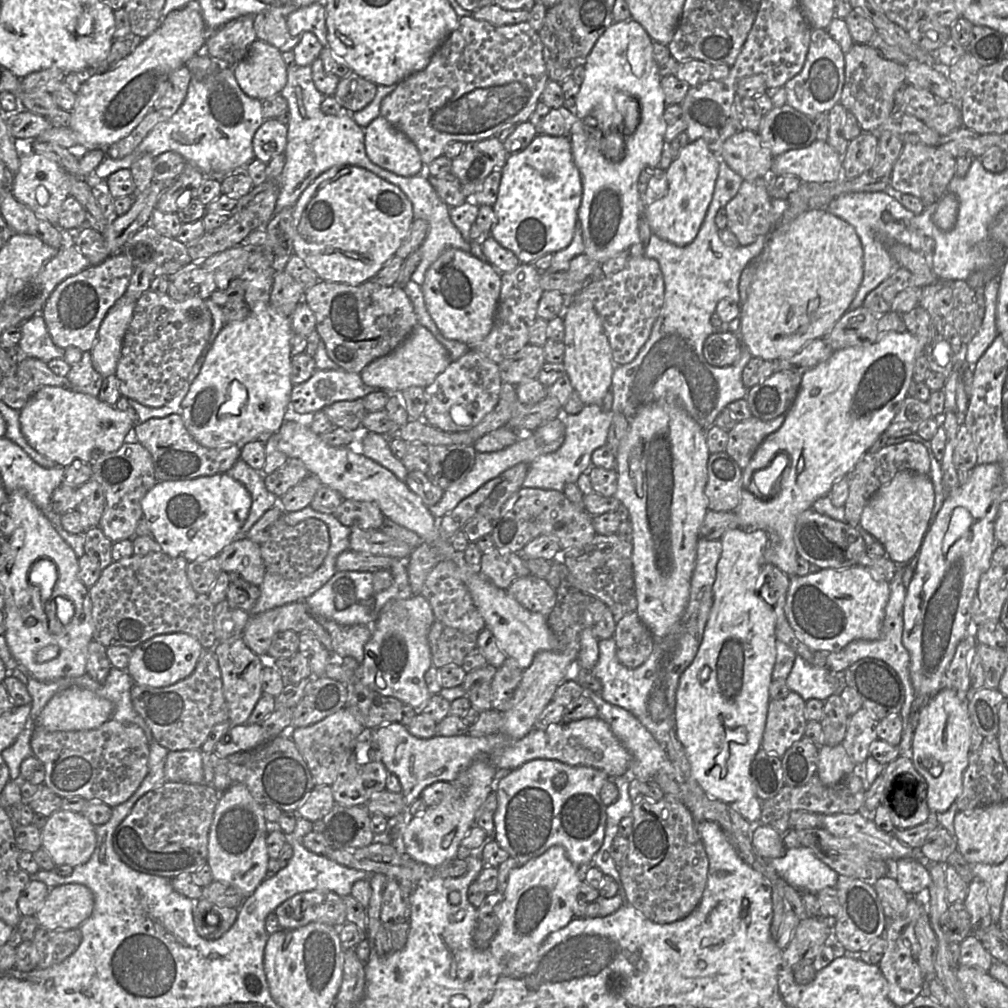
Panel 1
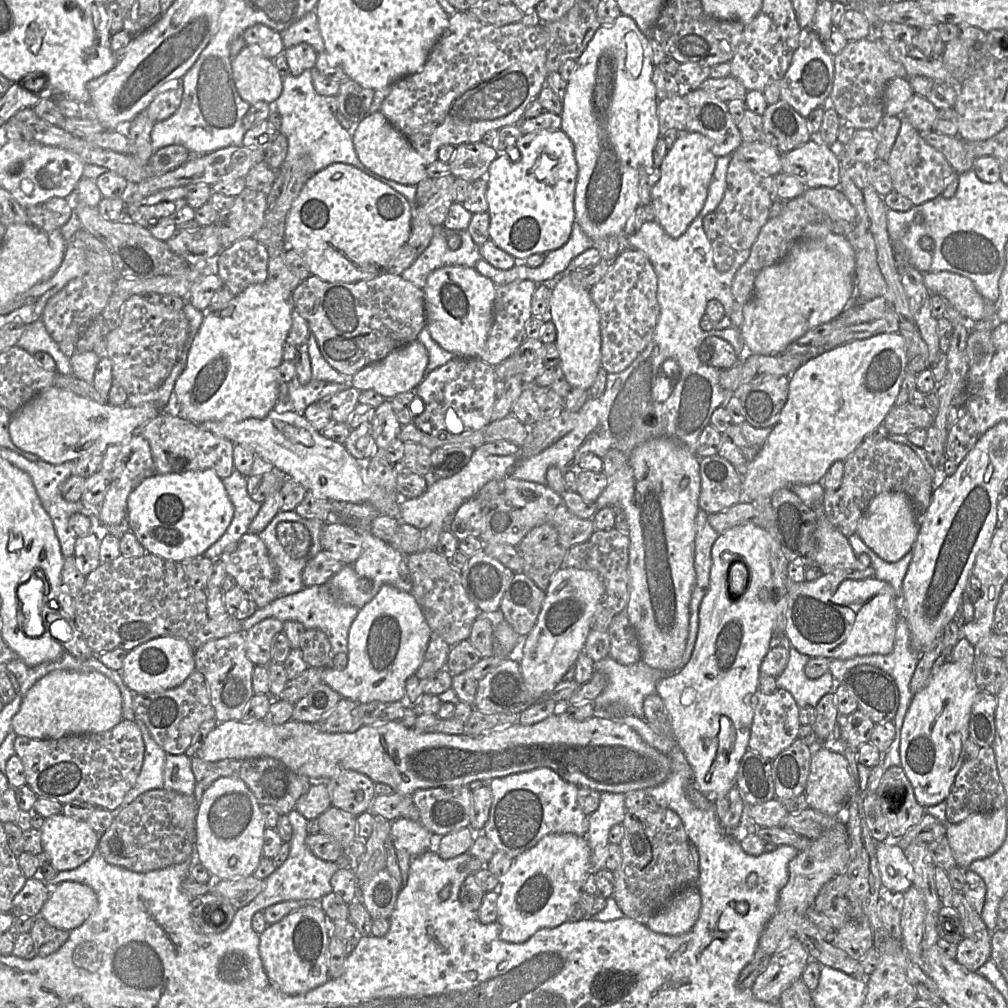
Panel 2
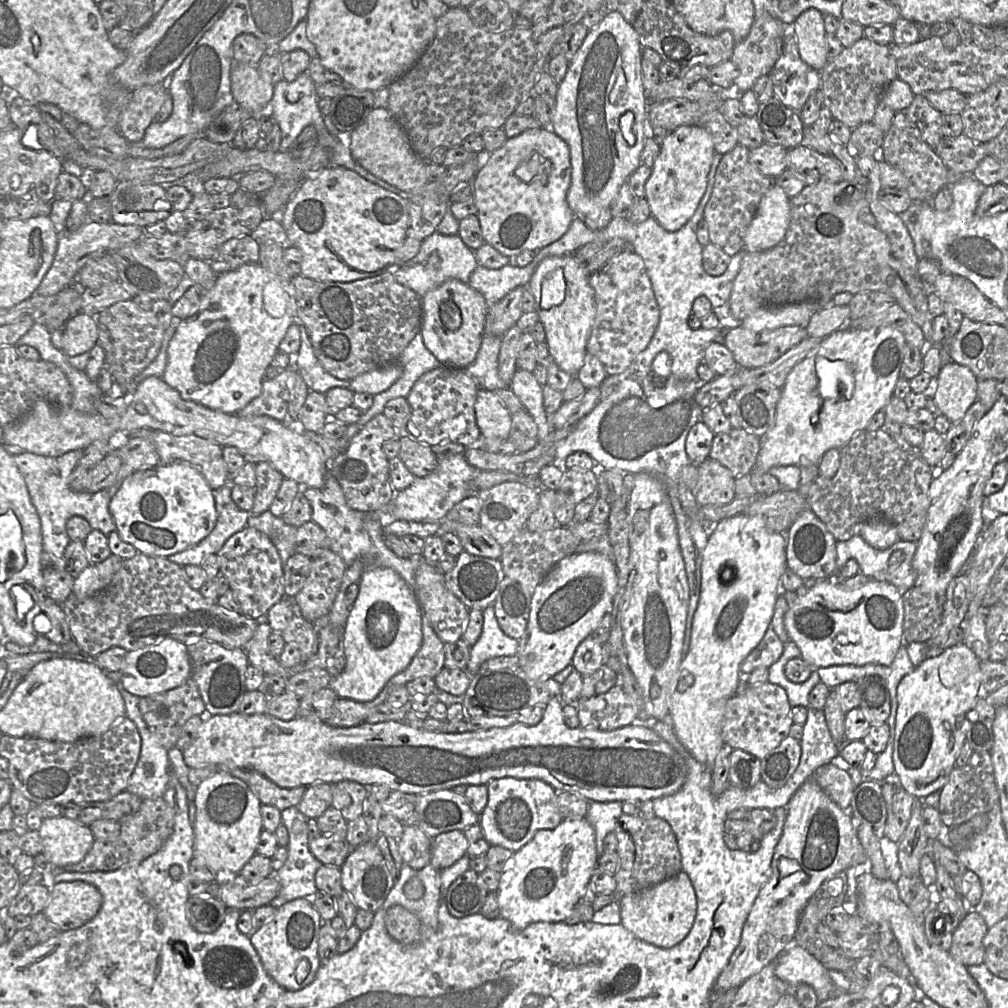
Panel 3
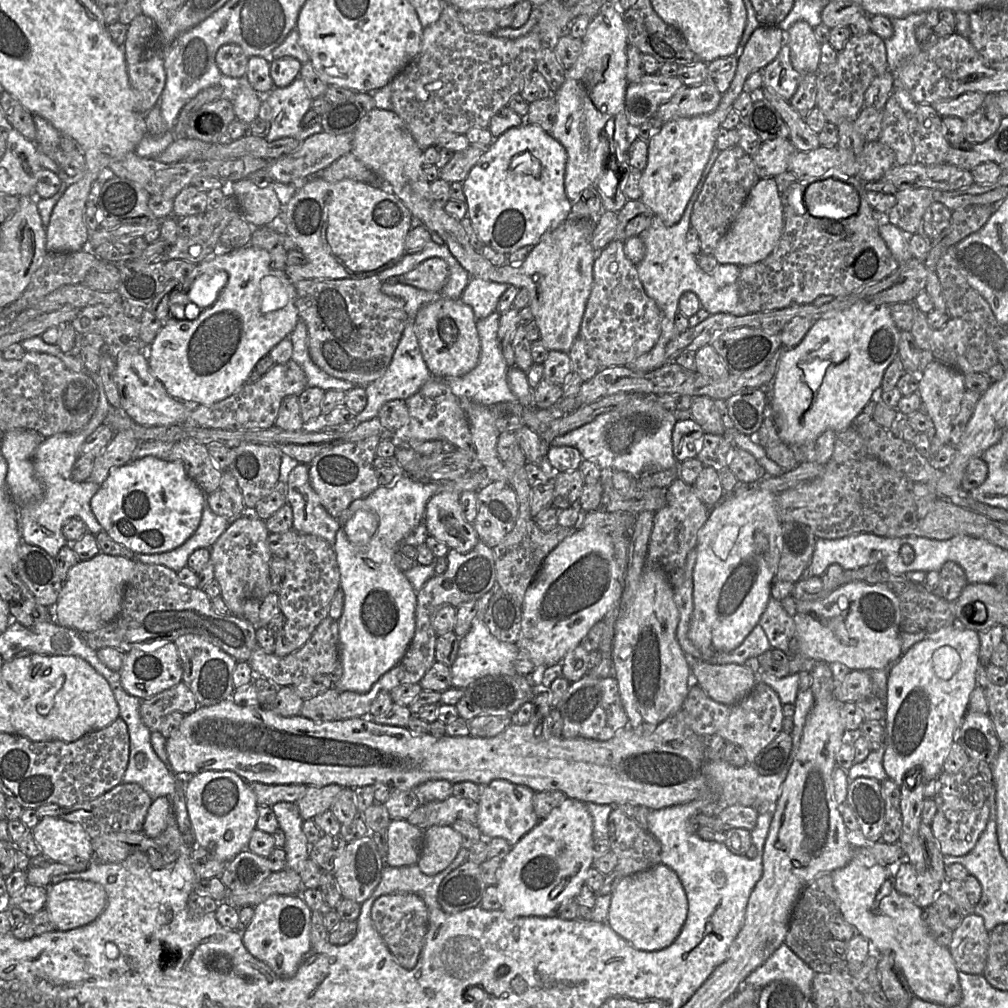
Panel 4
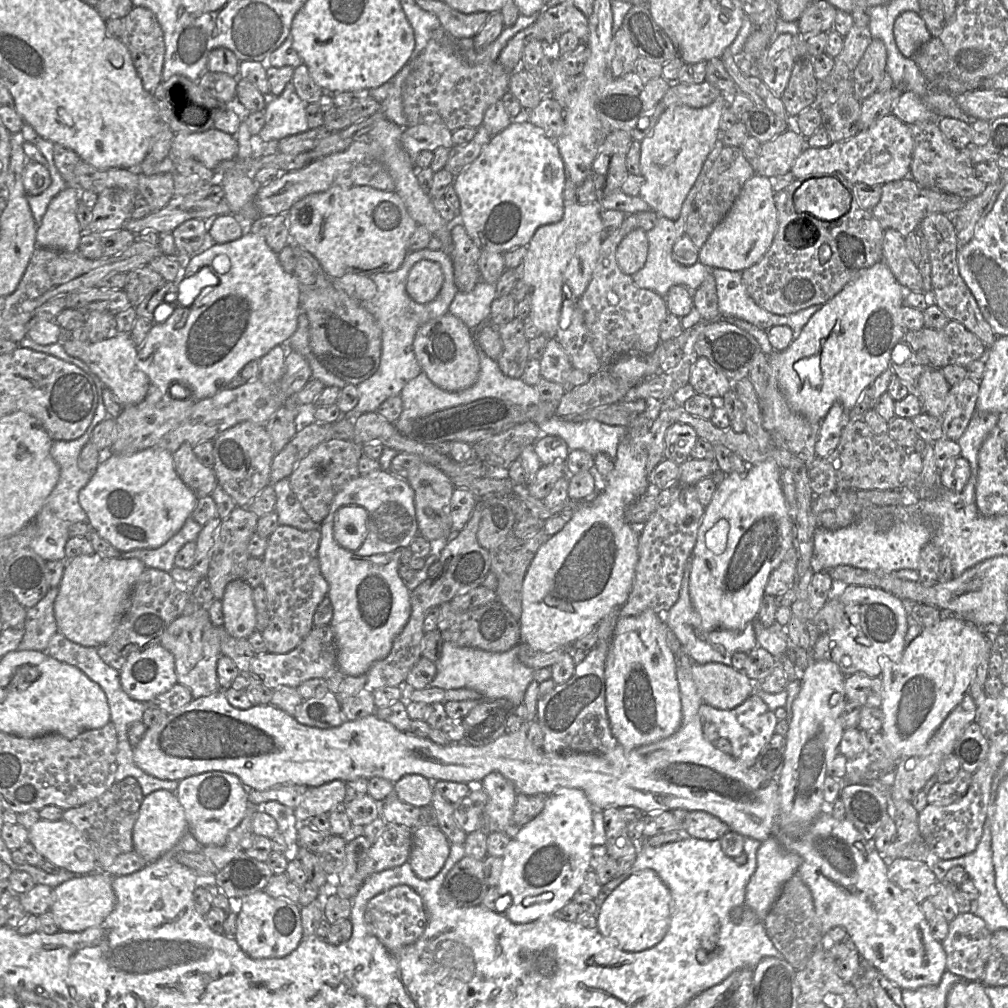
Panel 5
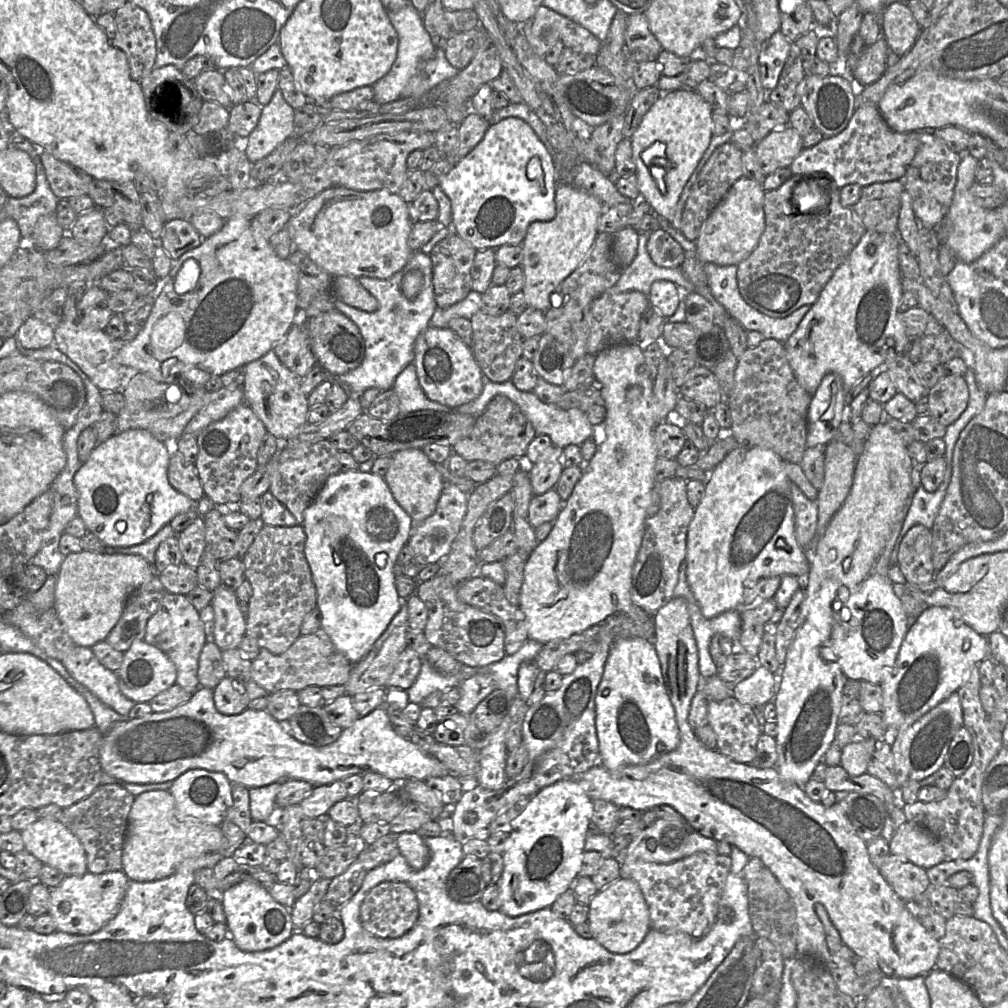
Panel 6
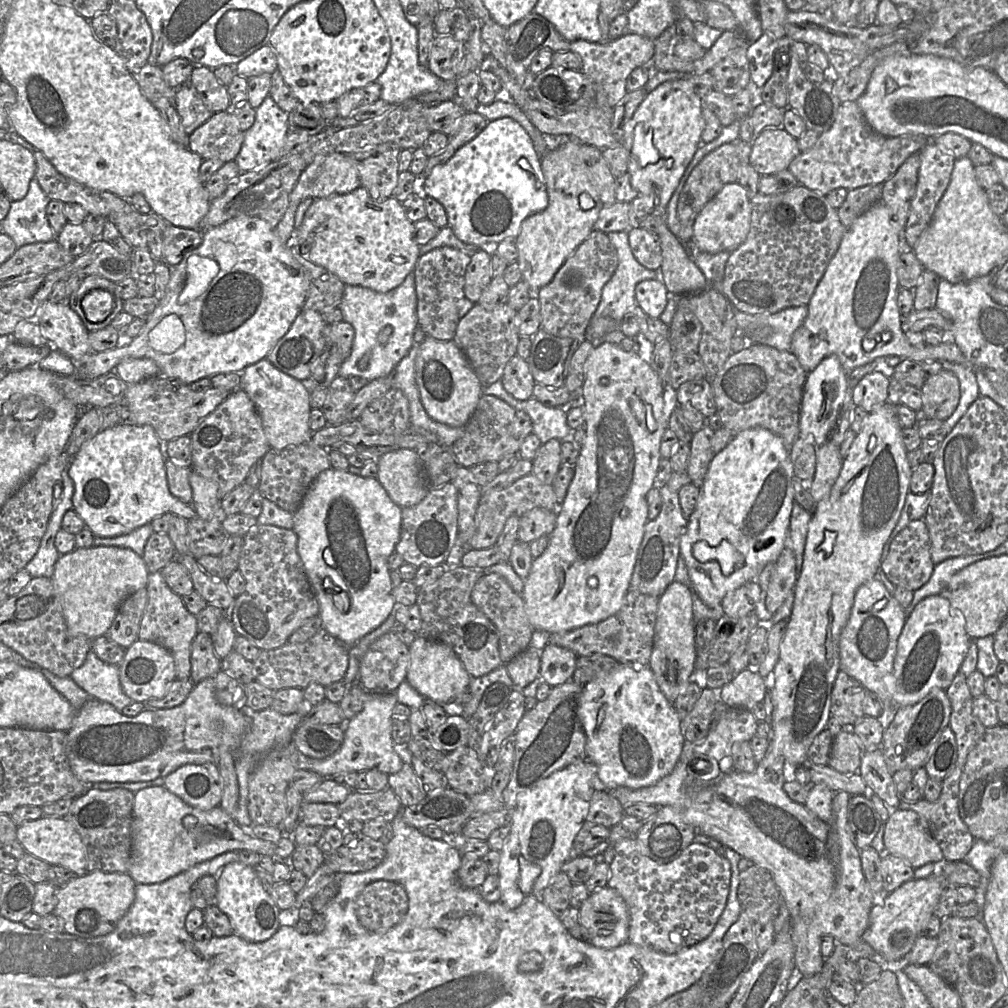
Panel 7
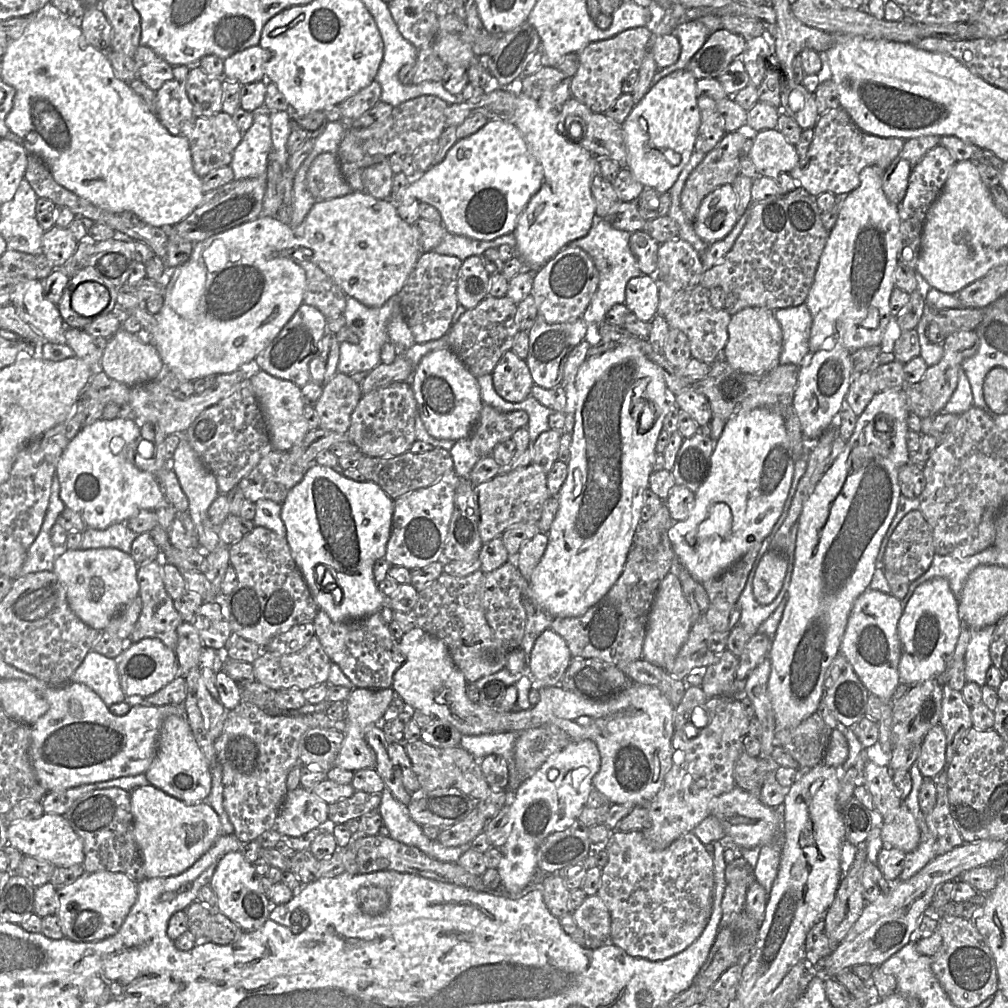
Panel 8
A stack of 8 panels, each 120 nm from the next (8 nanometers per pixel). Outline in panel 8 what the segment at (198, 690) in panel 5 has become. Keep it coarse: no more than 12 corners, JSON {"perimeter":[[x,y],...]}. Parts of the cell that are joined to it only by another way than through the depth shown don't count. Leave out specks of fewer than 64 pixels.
{"perimeter":[[161,560],[138,567],[142,609],[128,643],[157,638],[176,650],[184,621]]}

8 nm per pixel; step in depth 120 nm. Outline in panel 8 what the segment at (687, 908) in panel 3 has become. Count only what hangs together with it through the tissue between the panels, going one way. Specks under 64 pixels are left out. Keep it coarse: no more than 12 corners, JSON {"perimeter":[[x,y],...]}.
{"perimeter":[[597,894],[572,911],[578,928],[609,942],[611,915]]}

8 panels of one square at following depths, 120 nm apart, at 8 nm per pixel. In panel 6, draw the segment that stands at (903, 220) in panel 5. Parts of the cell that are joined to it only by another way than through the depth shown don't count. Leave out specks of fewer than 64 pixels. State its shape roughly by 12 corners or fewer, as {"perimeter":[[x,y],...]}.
{"perimeter":[[902,180],[862,187],[853,211],[867,230],[897,233]]}

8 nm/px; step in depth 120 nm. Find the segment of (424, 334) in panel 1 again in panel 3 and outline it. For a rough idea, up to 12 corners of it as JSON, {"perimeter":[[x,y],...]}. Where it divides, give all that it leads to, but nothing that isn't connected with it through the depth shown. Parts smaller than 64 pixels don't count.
{"perimeter":[[394,362],[355,377],[349,389],[374,396],[401,375]]}

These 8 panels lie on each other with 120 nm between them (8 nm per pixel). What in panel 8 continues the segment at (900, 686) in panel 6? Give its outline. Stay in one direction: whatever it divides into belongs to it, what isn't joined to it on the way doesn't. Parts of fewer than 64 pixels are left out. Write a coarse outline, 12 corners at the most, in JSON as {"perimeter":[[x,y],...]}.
{"perimeter":[[945,578],[914,590],[898,623],[900,683],[948,669],[961,630]]}

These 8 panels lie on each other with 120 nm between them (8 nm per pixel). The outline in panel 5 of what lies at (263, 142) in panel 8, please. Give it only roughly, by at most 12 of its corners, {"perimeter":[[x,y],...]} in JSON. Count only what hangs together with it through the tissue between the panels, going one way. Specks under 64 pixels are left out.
{"perimeter":[[292,83],[268,97],[258,137],[280,141],[308,131],[306,104]]}

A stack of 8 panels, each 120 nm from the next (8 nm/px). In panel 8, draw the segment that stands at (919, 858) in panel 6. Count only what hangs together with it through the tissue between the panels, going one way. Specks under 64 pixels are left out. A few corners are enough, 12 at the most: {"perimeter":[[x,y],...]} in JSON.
{"perimeter":[[904,804],[884,818],[884,846],[906,854],[920,830]]}

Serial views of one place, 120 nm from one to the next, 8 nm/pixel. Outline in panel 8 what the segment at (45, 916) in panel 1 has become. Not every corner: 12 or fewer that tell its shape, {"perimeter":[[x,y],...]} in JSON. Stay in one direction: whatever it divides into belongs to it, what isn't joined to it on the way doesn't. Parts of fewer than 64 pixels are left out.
{"perimeter":[[86,872],[57,888],[64,938],[100,942],[138,896],[125,873]]}

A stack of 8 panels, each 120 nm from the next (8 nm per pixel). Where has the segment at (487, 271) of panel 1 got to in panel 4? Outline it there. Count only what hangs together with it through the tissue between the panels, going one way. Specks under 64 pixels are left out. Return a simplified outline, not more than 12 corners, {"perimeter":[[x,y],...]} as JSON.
{"perimeter":[[461,299],[417,314],[423,359],[437,378],[480,360],[477,319]]}

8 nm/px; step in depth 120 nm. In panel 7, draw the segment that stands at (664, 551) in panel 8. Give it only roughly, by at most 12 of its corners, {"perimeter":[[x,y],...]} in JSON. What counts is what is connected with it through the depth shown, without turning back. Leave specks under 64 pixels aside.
{"perimeter":[[629,588],[616,614],[552,633],[578,657],[648,666],[657,597]]}

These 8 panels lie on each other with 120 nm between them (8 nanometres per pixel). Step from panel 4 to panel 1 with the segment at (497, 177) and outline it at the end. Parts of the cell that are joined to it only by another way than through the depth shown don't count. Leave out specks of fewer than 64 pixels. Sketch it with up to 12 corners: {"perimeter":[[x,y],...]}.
{"perimeter":[[570,138],[508,156],[491,236],[522,264],[566,248],[582,201]]}

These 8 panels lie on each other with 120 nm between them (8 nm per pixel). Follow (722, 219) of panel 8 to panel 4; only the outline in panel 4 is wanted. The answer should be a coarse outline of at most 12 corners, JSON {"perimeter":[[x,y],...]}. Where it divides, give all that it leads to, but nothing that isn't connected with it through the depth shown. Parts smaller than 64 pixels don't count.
{"perimeter":[[775,178],[752,187],[713,256],[743,267],[766,259],[783,227]]}

